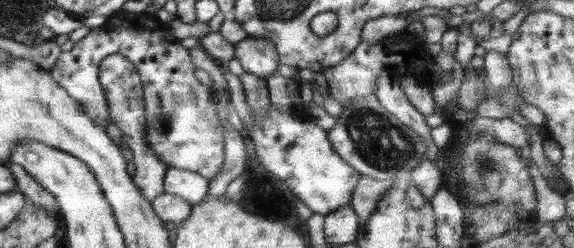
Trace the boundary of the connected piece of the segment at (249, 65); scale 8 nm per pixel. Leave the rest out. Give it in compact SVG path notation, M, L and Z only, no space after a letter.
M249 36L234 47L235 56L246 73L267 80L276 75L279 57L275 47L267 40Z

